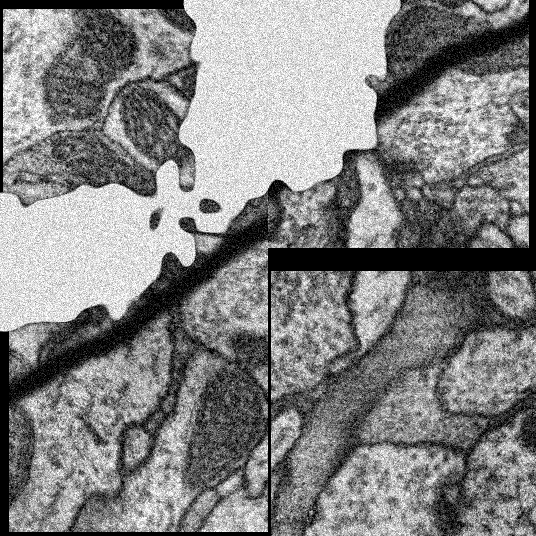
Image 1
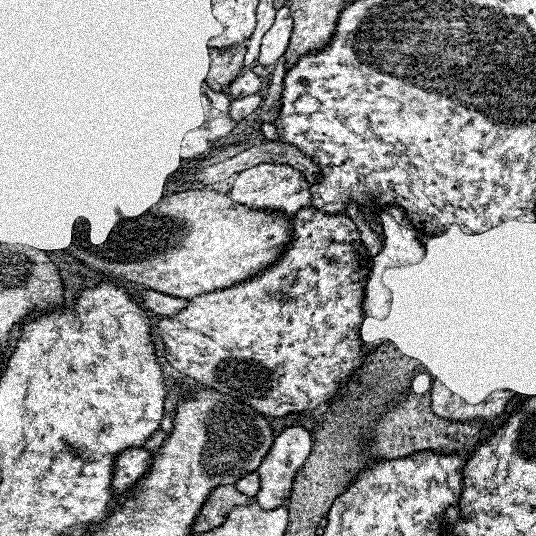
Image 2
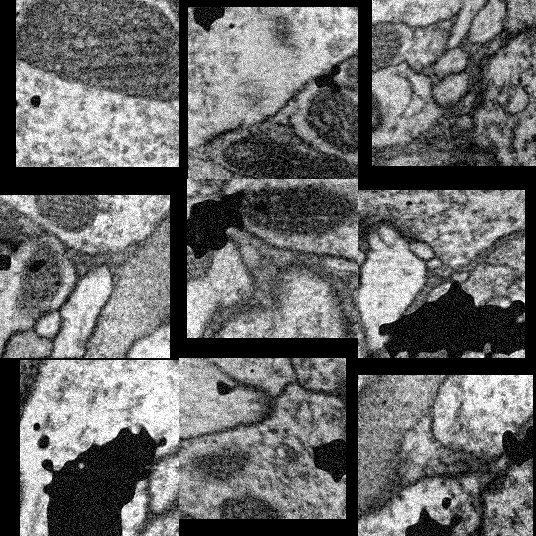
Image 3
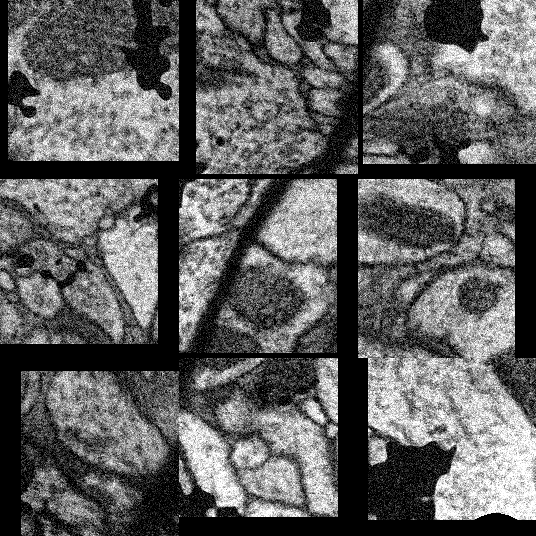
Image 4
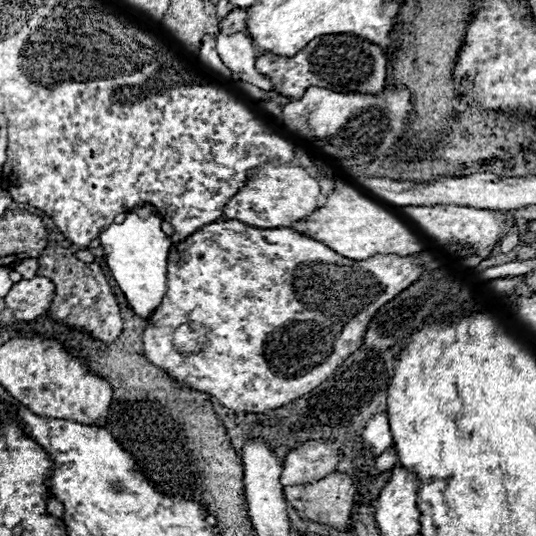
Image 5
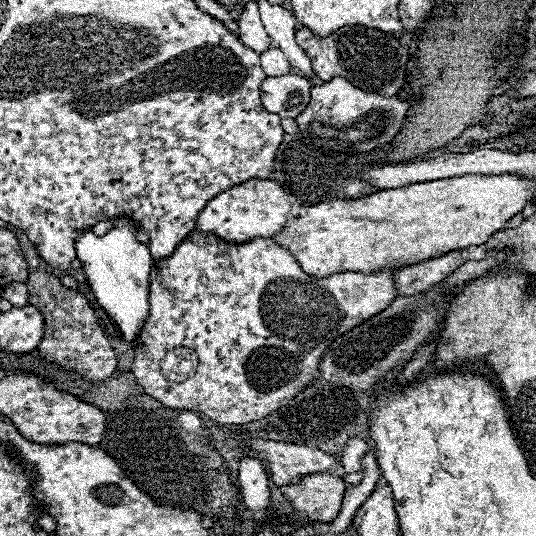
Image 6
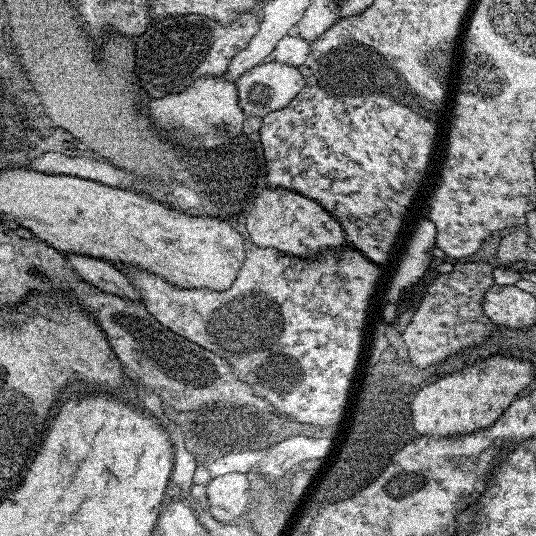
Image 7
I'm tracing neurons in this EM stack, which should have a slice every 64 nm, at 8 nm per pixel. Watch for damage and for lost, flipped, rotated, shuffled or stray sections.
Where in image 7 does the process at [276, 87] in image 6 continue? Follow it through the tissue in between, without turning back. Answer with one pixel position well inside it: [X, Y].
[269, 88]

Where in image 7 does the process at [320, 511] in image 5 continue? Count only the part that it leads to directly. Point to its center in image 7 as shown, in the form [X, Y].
[227, 493]

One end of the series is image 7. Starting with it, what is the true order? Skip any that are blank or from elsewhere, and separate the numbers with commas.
7, 6, 5, 4, 3, 2, 1

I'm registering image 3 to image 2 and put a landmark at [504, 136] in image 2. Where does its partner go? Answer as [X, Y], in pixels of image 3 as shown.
[147, 108]

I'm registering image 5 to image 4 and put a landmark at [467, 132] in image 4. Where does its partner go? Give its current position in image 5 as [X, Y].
[474, 174]

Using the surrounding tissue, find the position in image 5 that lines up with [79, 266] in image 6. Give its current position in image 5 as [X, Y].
[96, 245]

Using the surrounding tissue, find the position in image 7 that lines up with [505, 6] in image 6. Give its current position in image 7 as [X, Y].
[36, 0]

